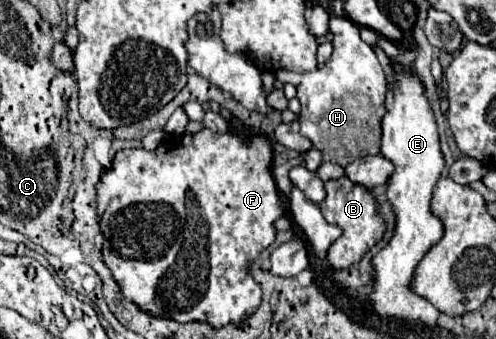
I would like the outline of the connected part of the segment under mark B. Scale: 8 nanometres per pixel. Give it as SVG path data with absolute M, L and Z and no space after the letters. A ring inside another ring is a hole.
M348 178L328 180L324 188L326 188L326 198L320 204L320 210L328 224L338 224L338 228L342 228L342 236L328 250L328 262L336 270L350 268L352 264L358 264L360 258L382 238L386 224L378 216L376 200L368 188L352 184Z

